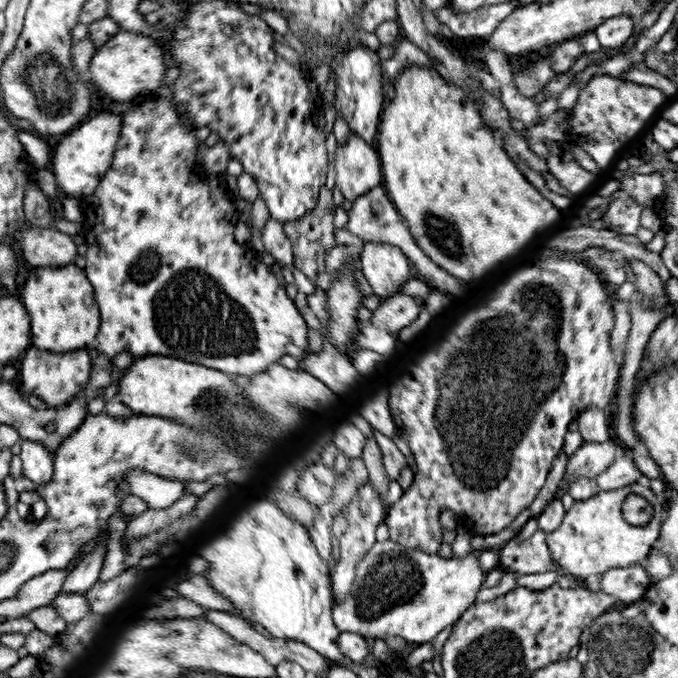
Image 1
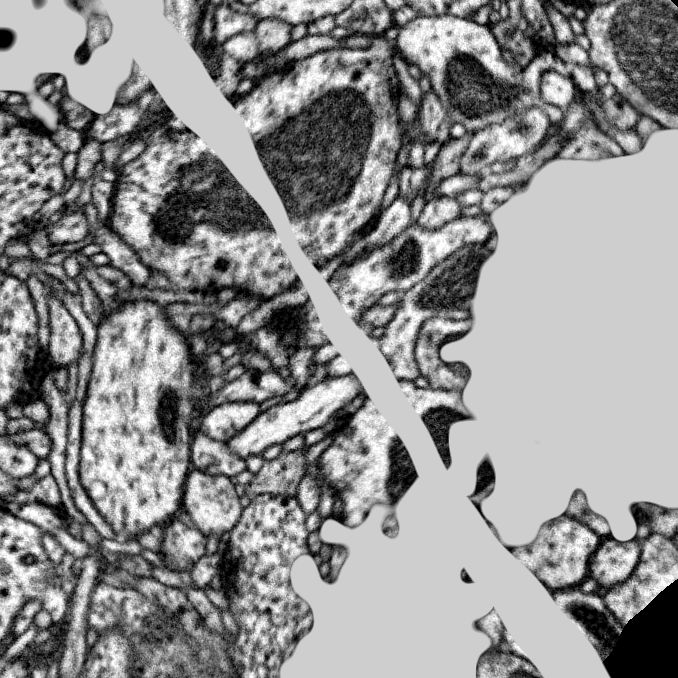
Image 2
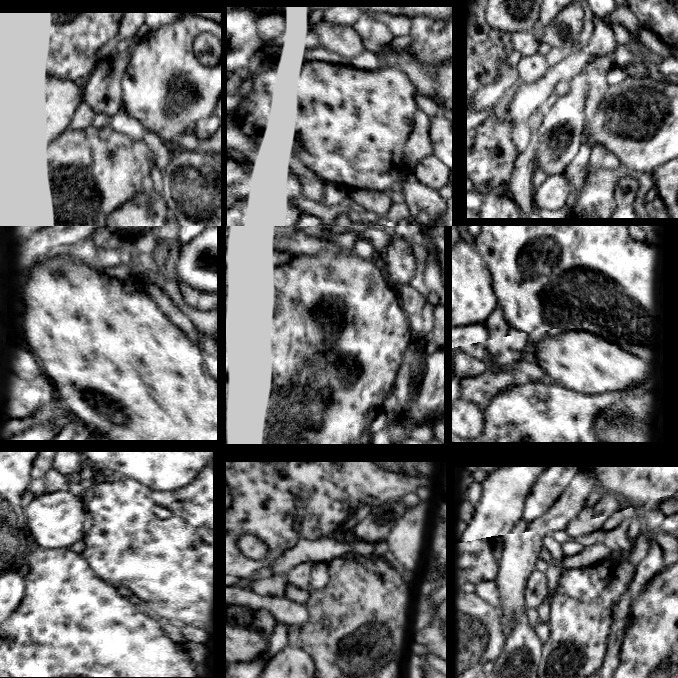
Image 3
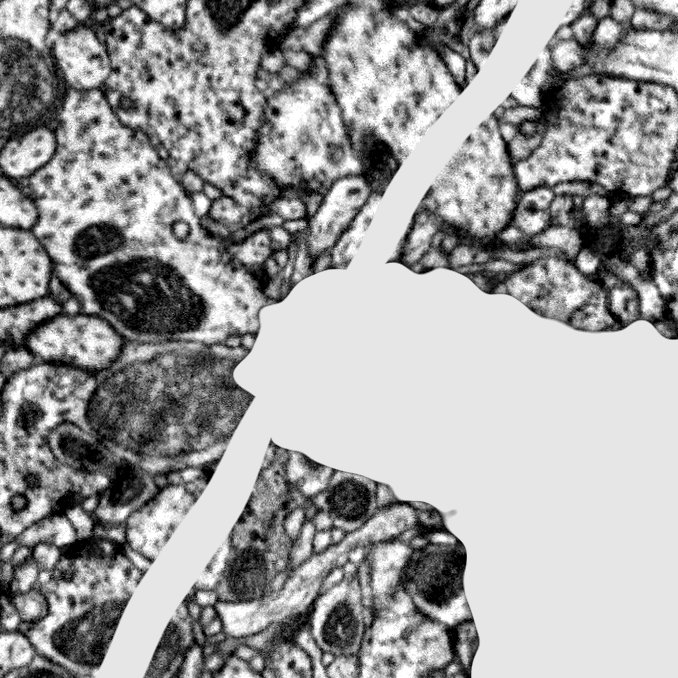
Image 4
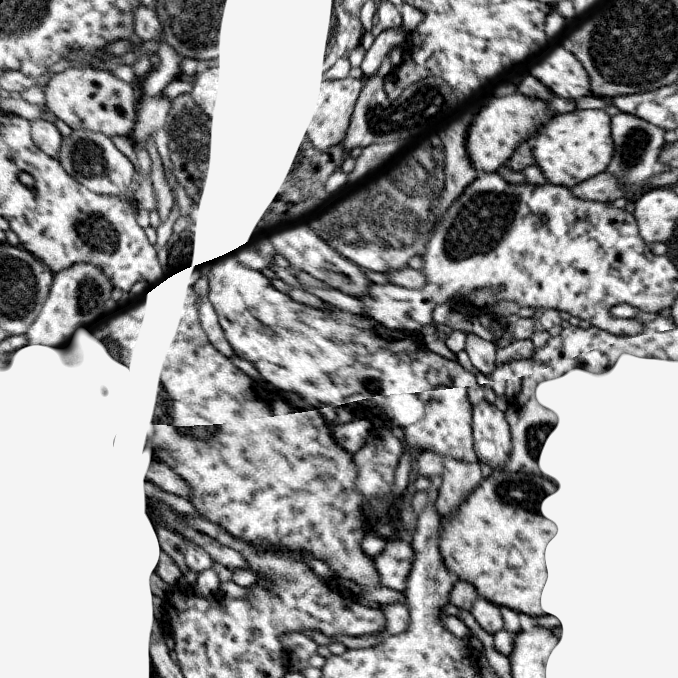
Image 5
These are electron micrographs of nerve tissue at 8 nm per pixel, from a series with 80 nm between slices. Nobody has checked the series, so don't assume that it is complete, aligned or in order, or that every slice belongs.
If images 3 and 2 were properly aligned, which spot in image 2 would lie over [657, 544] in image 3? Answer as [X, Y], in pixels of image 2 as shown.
[229, 315]

